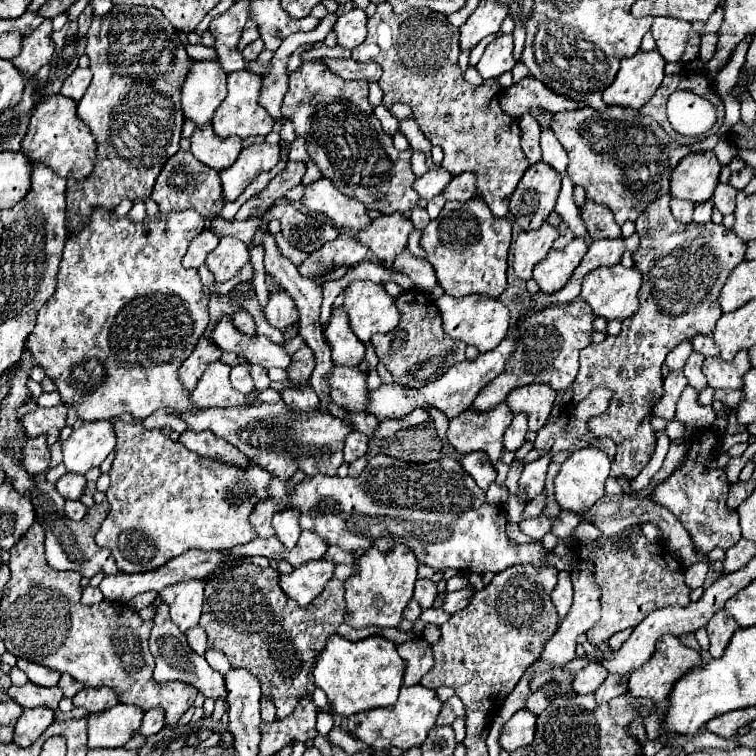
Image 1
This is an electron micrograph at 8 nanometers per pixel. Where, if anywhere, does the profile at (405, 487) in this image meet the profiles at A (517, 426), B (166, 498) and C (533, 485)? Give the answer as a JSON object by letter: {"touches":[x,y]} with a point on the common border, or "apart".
{"A":"apart","B":{"touches":[267,484]},"C":"apart"}

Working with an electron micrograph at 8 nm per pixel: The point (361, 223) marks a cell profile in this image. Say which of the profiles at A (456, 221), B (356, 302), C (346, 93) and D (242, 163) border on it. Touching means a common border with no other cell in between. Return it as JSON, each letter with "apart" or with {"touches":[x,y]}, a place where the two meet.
{"A":"apart","B":"apart","C":{"touches":[345,193]},"D":"apart"}

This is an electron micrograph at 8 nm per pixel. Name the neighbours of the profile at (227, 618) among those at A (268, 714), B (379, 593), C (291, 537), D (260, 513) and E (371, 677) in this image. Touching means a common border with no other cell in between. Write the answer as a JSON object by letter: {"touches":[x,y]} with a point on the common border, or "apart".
{"A":{"touches":[273,704]},"B":{"touches":[344,601]},"C":"apart","D":"apart","E":{"touches":[318,658]}}

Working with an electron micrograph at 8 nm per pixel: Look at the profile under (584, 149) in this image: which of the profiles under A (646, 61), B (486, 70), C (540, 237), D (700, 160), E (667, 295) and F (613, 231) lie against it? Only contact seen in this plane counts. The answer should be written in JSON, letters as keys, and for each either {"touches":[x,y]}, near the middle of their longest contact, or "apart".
{"A":{"touches":[623,106]},"B":"apart","C":"apart","D":{"touches":[680,159]},"E":{"touches":[650,204]},"F":{"touches":[607,206]}}

